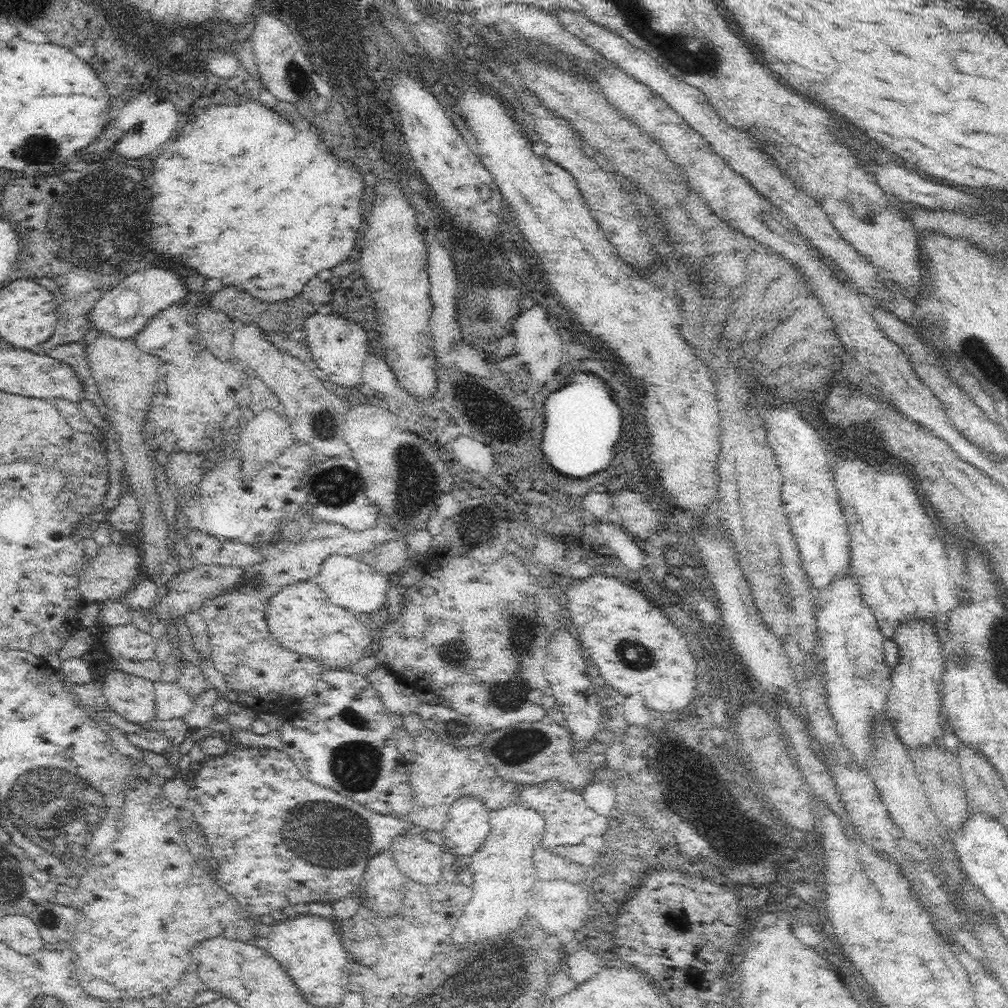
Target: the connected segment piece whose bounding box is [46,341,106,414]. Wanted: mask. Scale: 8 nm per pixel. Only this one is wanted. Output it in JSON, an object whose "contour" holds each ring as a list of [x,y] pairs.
{"contour":[[[76,341],[55,346],[47,350],[46,354],[56,360],[71,364],[78,379],[82,382],[83,396],[90,398],[98,406],[100,414],[104,414],[106,408],[104,408],[104,402],[102,402],[102,398],[96,390],[97,386],[94,386],[94,382],[92,382],[91,371],[89,370],[88,361],[86,361],[86,348],[84,341]]]}

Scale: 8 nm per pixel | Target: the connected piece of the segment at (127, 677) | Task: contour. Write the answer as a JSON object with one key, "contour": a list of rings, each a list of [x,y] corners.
{"contour":[[[111,670],[99,686],[111,710],[138,724],[155,718],[154,684],[150,679]]]}

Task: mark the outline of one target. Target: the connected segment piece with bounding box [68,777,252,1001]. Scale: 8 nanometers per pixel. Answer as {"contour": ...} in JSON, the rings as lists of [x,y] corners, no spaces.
{"contour":[[[138,777],[136,784],[130,782],[130,790],[126,791],[125,806],[122,814],[119,816],[120,820],[116,822],[118,824],[118,838],[108,846],[108,848],[102,849],[102,852],[98,856],[94,854],[90,855],[90,858],[94,858],[92,862],[88,862],[90,868],[86,868],[86,872],[82,872],[82,878],[80,878],[80,886],[74,890],[74,902],[72,906],[77,911],[75,935],[71,940],[68,948],[71,948],[78,955],[78,962],[76,966],[76,977],[80,981],[80,986],[90,994],[90,996],[96,996],[96,998],[102,998],[102,1000],[112,1000],[112,998],[118,998],[122,1001],[123,998],[150,998],[154,994],[162,994],[164,990],[168,988],[174,988],[186,966],[192,964],[192,948],[198,946],[200,942],[204,942],[206,938],[212,938],[212,936],[226,936],[226,938],[236,938],[236,940],[244,940],[246,934],[250,936],[252,932],[252,924],[250,920],[240,912],[240,906],[238,902],[228,894],[224,892],[217,881],[212,875],[212,871],[204,871],[196,858],[192,856],[190,849],[187,846],[188,832],[185,827],[185,815],[184,813],[164,794],[164,788],[150,784],[148,780]]]}

